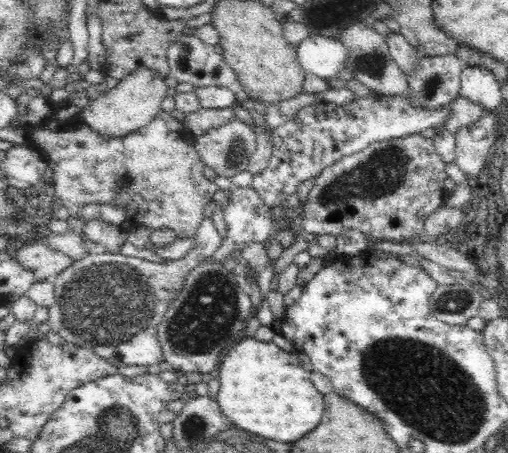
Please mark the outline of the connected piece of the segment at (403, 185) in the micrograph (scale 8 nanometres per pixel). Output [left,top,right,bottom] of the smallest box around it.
[299,134,448,242]

